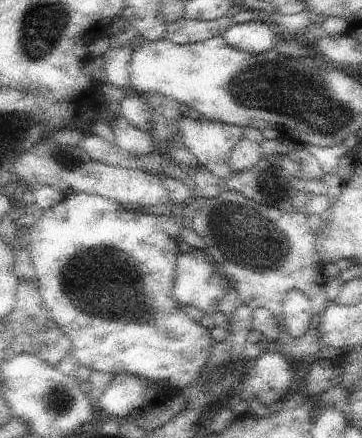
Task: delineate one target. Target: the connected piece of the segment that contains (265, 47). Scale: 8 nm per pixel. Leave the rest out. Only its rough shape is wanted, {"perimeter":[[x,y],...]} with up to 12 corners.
{"perimeter":[[264,18],[232,24],[222,38],[230,48],[264,54],[278,30]]}

